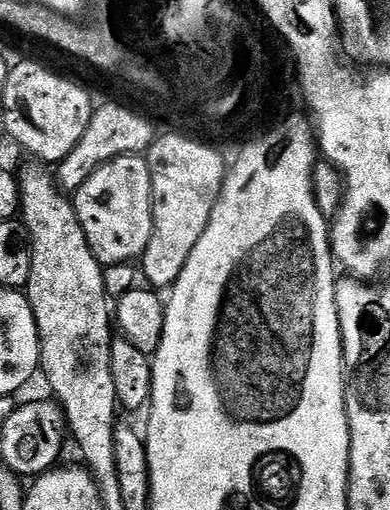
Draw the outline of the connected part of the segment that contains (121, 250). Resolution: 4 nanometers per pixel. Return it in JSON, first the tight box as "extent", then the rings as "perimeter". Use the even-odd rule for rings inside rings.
{"extent":[73,155,155,267],"perimeter":[[[132,155],[129,157],[118,157],[109,163],[105,163],[97,172],[89,178],[81,188],[74,190],[73,204],[75,206],[75,214],[81,223],[81,227],[85,231],[85,239],[89,243],[89,247],[93,251],[93,255],[98,259],[99,264],[106,267],[109,265],[125,265],[134,262],[136,259],[142,258],[143,253],[147,250],[149,239],[155,231],[153,223],[153,215],[151,214],[151,168],[147,166],[146,156]]]}

